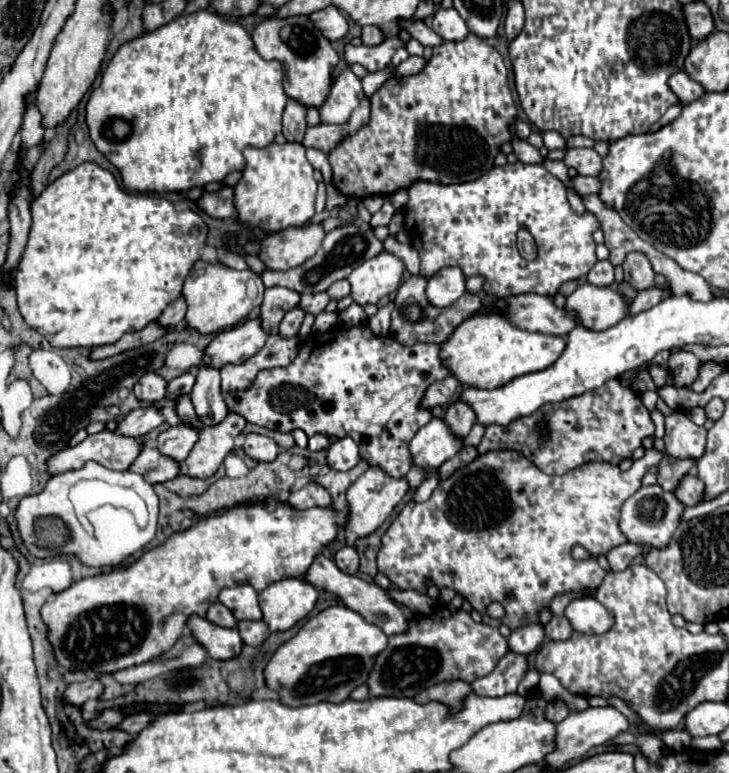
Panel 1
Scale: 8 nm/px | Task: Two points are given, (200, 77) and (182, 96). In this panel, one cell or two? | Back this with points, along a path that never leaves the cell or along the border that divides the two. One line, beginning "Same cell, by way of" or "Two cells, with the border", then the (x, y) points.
Same cell, by way of (187, 85)

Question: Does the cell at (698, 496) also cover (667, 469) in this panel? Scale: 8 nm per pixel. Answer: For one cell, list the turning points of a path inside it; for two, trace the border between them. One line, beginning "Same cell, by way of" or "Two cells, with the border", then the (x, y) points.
Two cells, with the border (674, 493), (676, 492), (676, 489), (680, 487), (681, 480), (684, 480), (684, 477), (687, 476), (687, 474), (690, 474), (694, 471)

